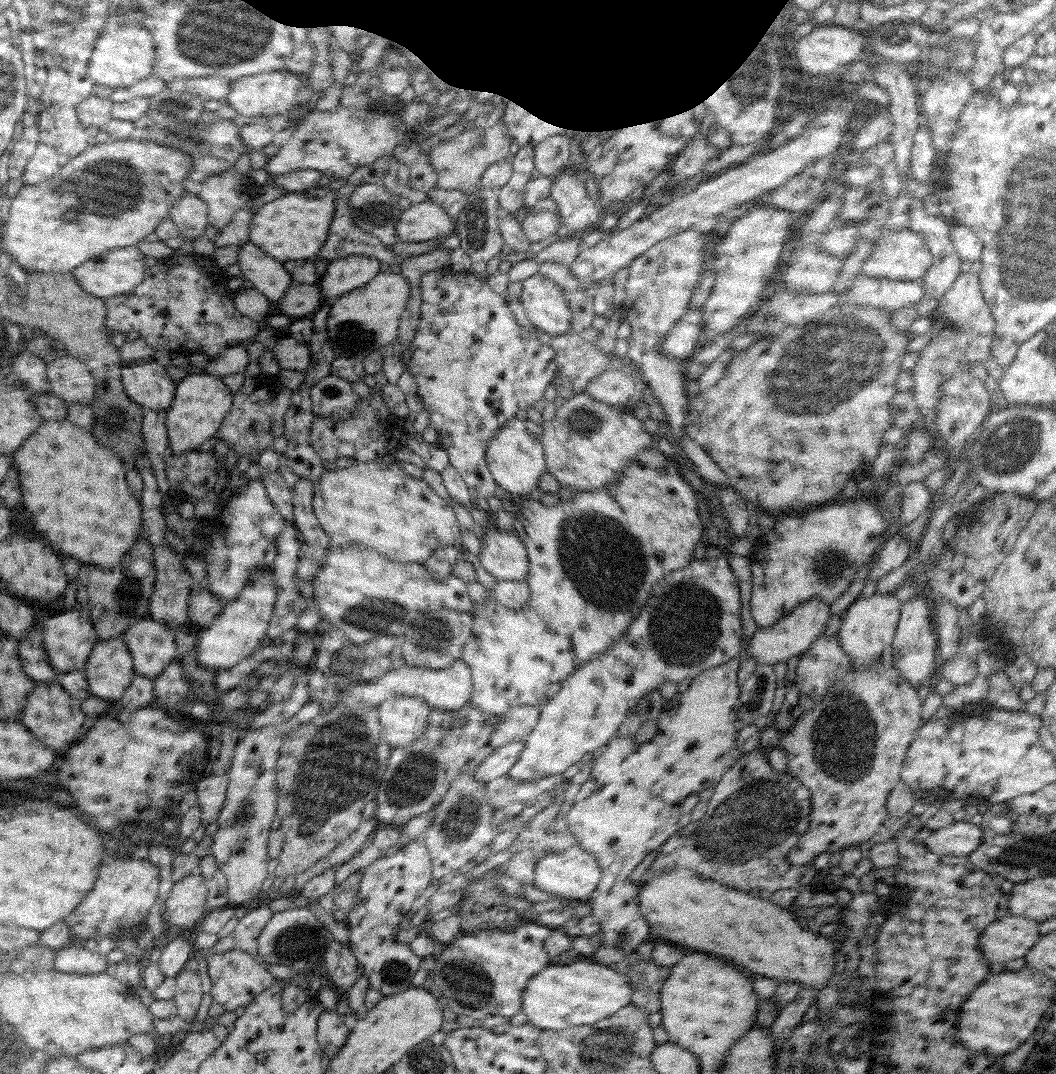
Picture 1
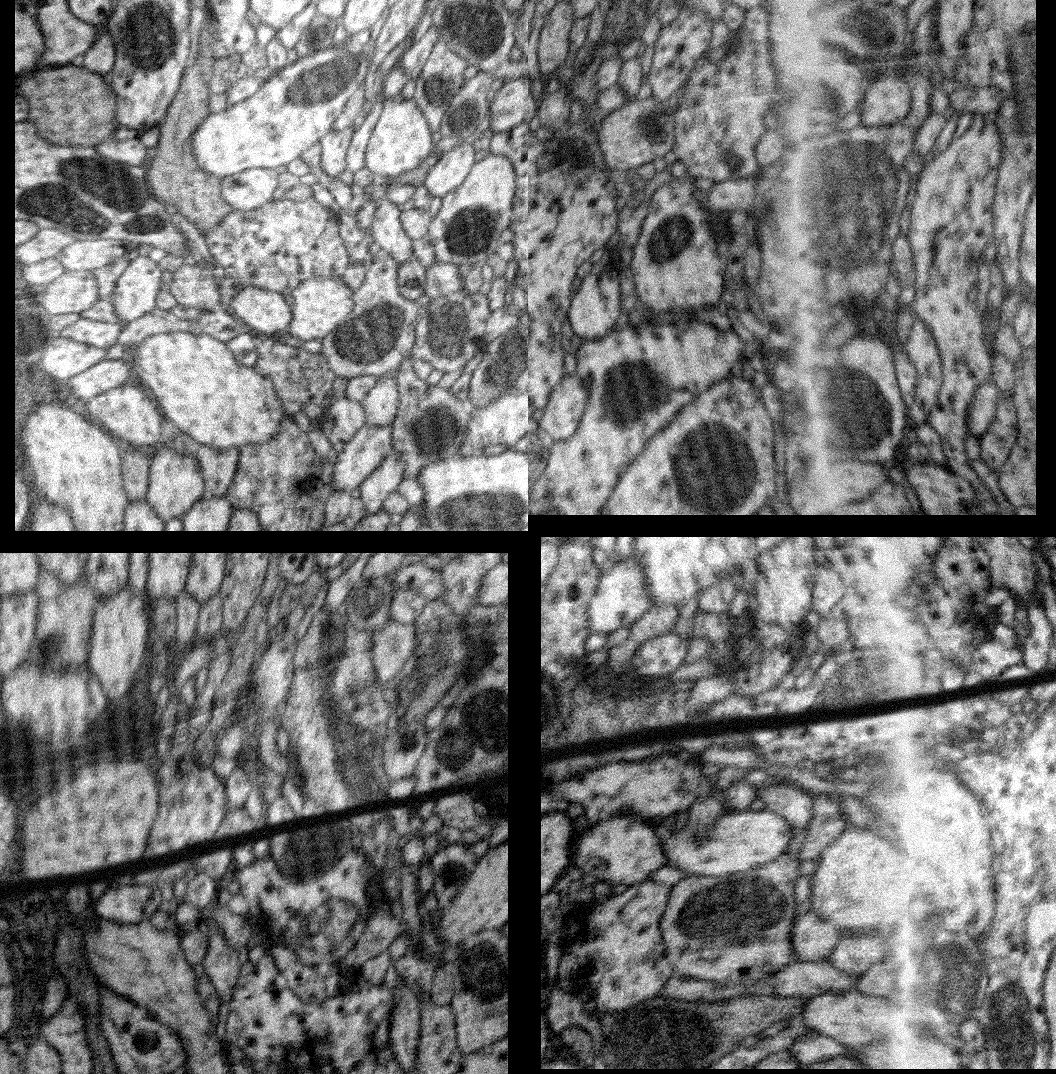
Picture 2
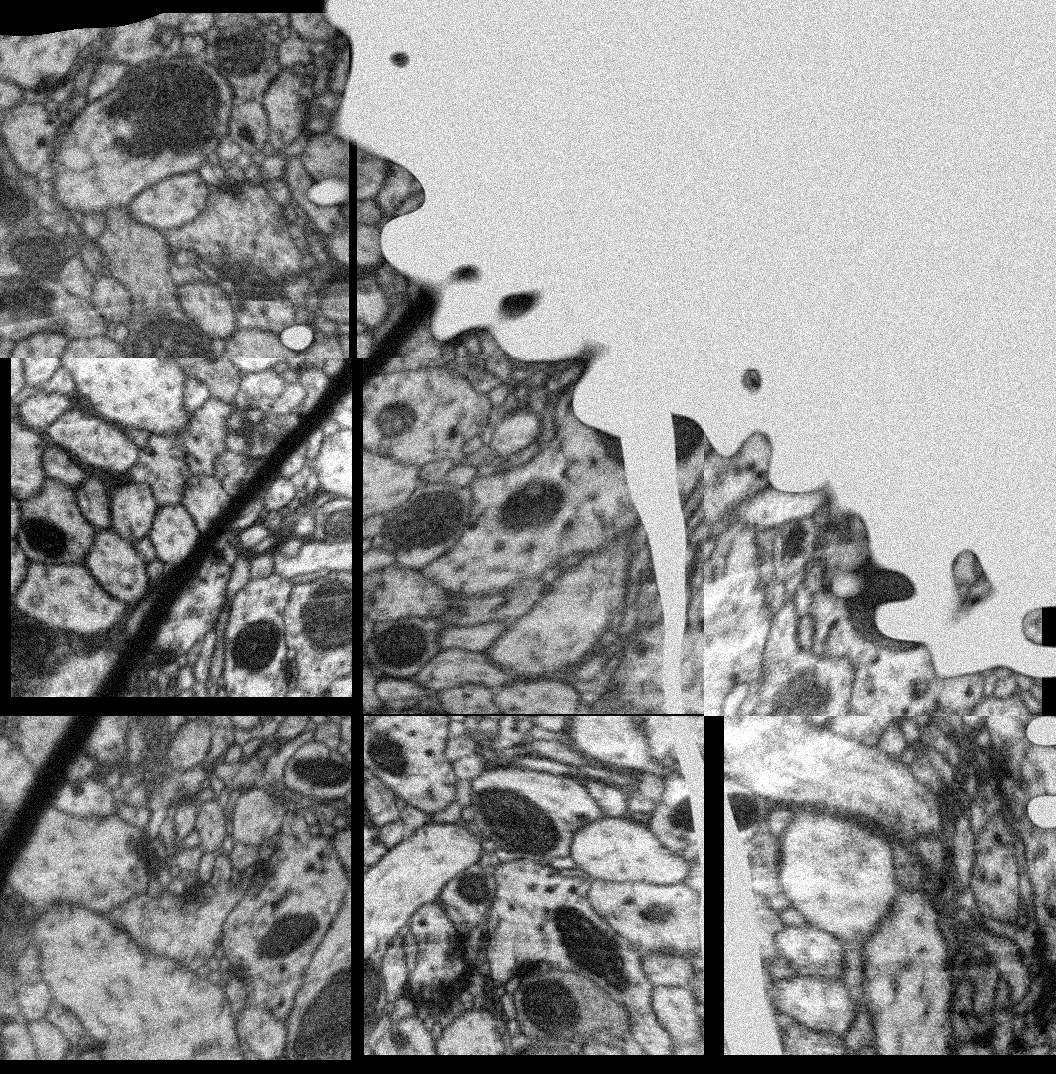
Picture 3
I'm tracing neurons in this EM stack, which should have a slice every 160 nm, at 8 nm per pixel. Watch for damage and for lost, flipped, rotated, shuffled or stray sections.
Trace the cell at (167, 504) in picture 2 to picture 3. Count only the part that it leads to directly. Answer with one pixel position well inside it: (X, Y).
(134, 509)

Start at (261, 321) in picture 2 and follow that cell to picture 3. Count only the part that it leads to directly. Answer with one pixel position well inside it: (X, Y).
(209, 308)

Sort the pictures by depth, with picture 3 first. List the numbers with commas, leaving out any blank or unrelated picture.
3, 1, 2

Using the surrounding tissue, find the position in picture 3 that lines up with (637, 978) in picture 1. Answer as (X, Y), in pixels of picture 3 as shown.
(766, 851)

